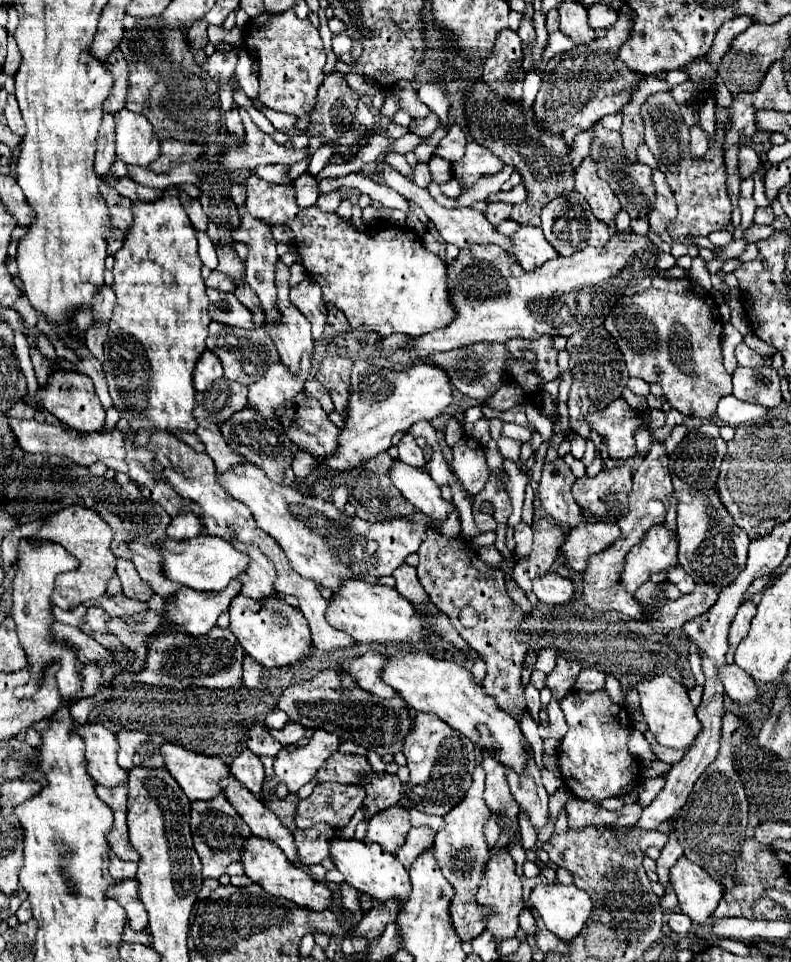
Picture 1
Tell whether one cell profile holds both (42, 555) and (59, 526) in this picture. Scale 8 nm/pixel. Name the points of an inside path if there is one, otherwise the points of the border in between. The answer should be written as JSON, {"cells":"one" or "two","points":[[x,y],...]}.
{"cells":"two","points":[[28,538],[32,545],[60,544],[78,560],[79,567],[76,570],[65,572],[56,579],[50,599],[52,602]]}

